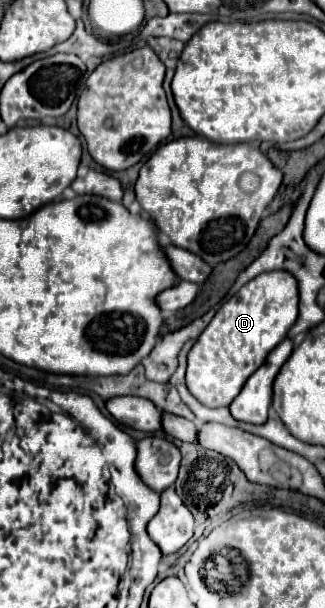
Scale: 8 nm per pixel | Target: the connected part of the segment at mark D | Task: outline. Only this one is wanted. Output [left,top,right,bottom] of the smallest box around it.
[186,270,298,408]

